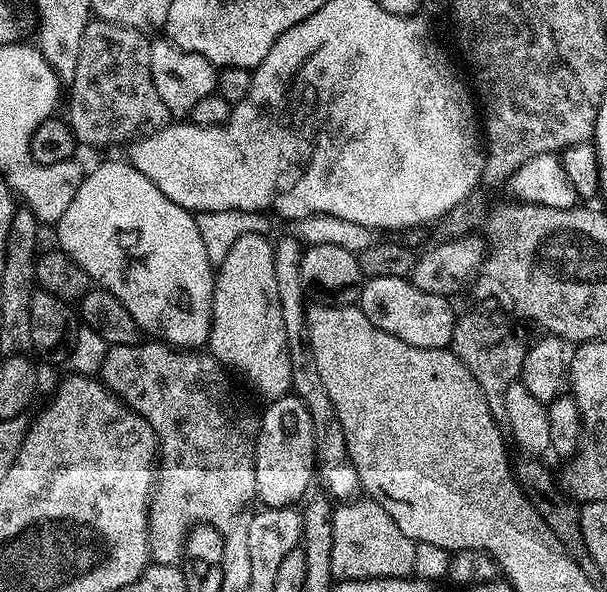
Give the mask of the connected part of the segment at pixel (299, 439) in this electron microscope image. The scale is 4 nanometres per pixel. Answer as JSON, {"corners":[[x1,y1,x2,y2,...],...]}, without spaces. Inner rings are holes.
{"corners":[[292,393,272,400,266,407,269,408,260,416,261,430,257,437,256,498,262,499,265,507,292,507,310,494,309,482,315,479,311,413,307,413,307,405]]}

